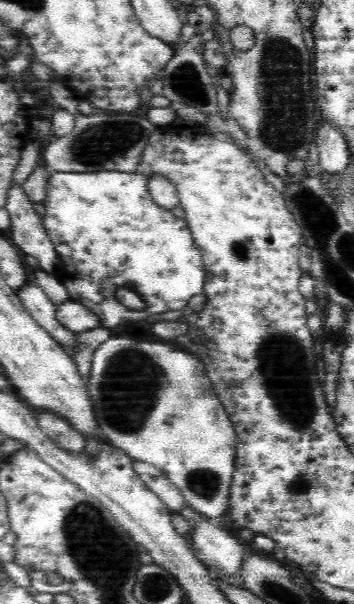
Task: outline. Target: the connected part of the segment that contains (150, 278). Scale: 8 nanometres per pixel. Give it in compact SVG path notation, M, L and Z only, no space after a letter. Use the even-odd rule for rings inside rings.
M100 170L98 173L76 173L75 171L51 171L48 181L43 224L53 247L58 254L59 266L53 273L62 281L72 300L92 310L101 321L101 327L113 328L122 320L142 321L149 315L178 311L188 305L194 295L200 295L205 286L205 271L202 256L191 228L184 219L176 219L171 210L158 207L148 193L148 179L142 173L120 170ZM98 283L108 285L108 293L100 293ZM124 287L134 291L146 301L146 309L126 309L118 303L114 289Z

